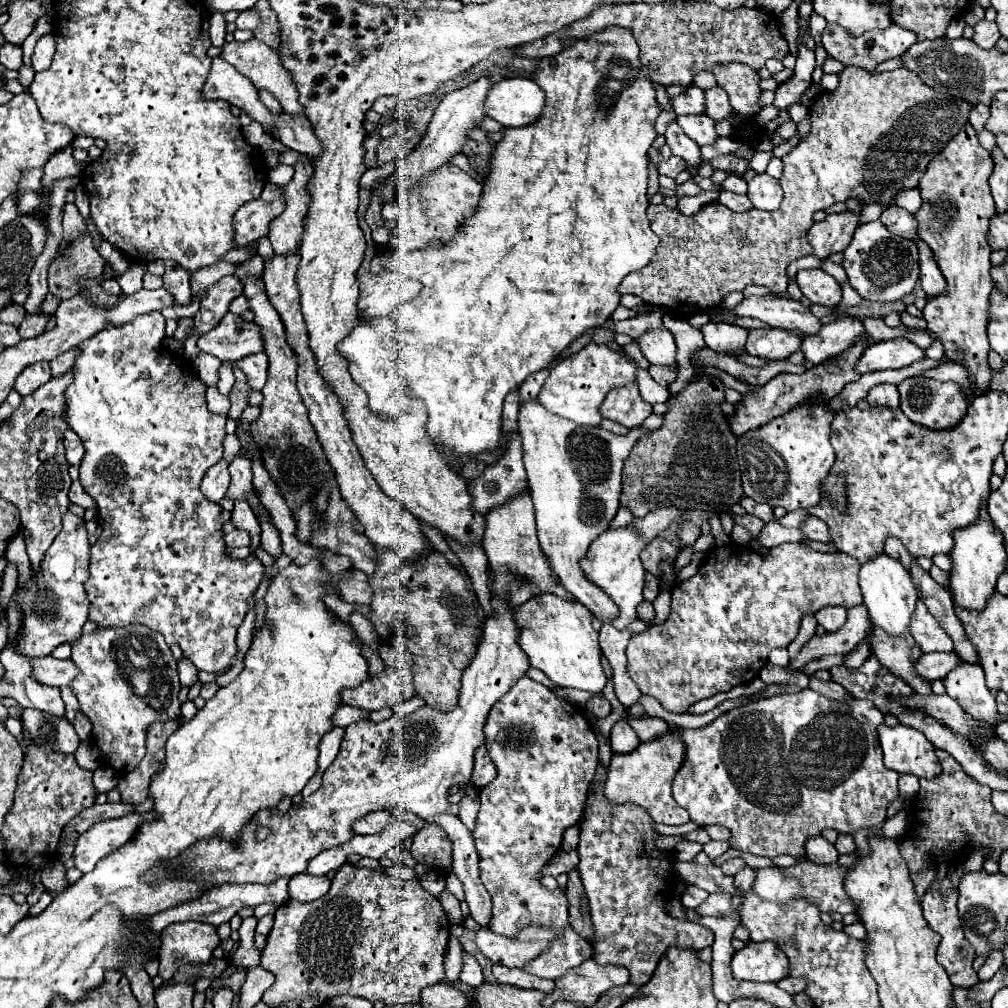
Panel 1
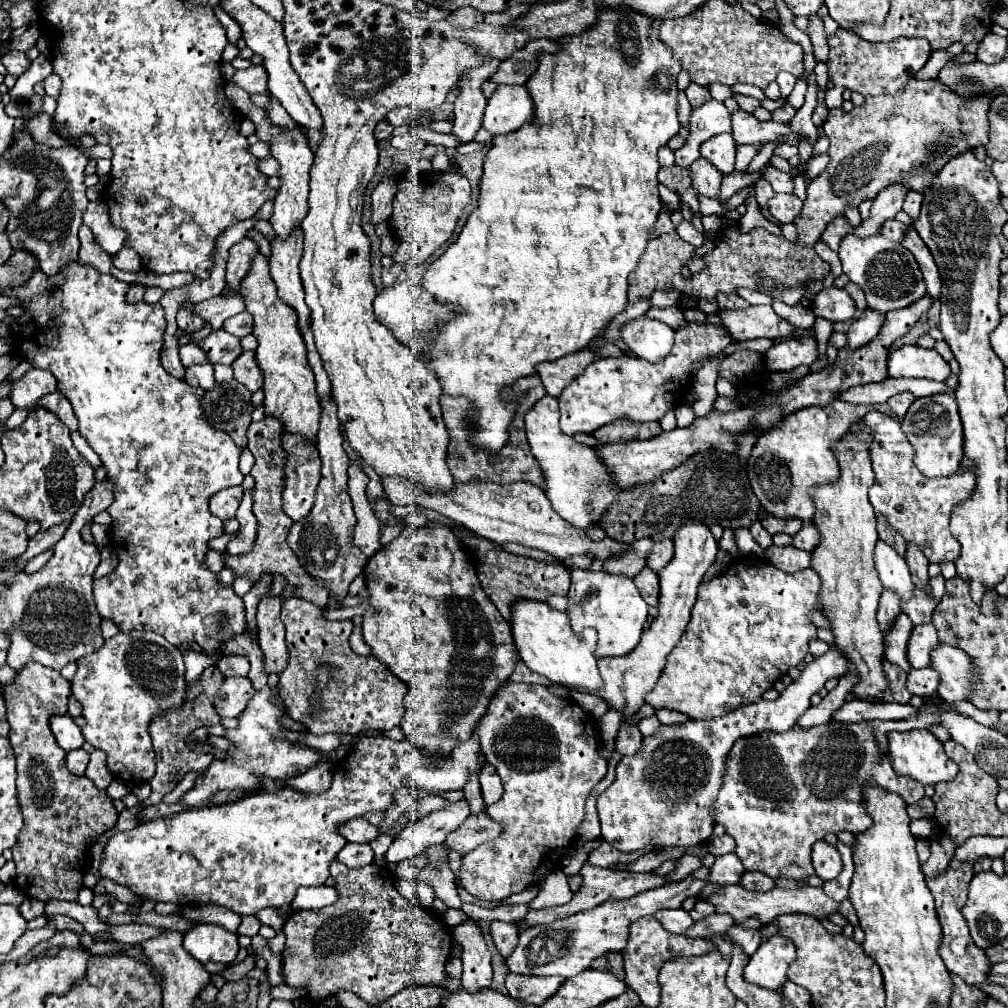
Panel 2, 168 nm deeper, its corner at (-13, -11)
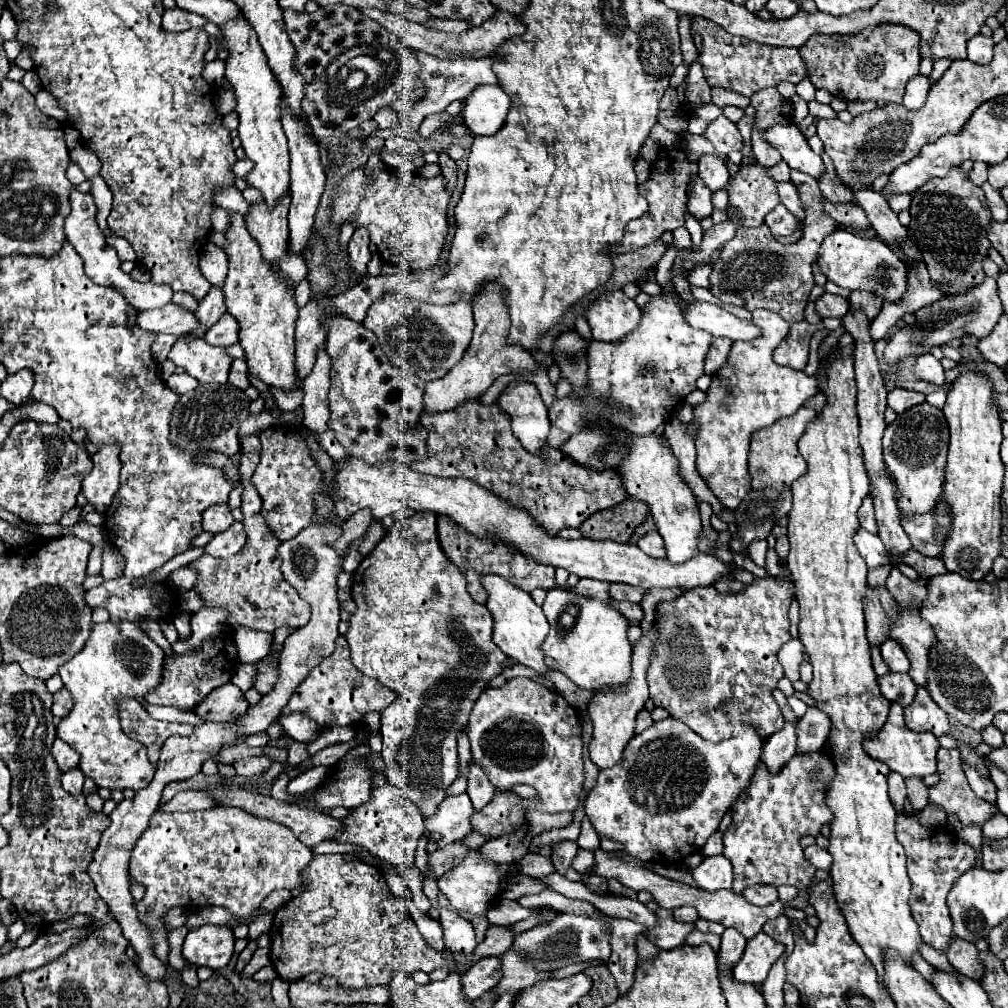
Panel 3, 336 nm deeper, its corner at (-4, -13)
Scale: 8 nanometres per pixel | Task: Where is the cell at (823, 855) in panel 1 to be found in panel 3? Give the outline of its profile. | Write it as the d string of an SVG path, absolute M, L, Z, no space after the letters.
M811 845L811 847L805 847L805 857L807 861L815 867L815 869L823 869L823 871L829 871L831 869L831 855L827 849L819 847L819 845Z

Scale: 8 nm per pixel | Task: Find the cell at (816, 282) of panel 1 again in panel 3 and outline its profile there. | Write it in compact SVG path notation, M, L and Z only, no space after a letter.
M823 293L815 301L815 311L817 311L819 317L839 317L839 319L843 319L849 313L849 301L839 297L839 295Z

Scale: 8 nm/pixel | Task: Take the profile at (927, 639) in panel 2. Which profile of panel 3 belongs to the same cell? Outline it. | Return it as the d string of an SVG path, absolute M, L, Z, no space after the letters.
M895 639L885 641L885 645L881 645L881 655L891 671L897 671L897 673L909 671L909 659L899 641L895 641Z

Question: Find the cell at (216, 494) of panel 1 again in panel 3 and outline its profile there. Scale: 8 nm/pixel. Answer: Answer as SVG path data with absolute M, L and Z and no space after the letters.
M227 503L211 505L203 511L203 529L205 531L219 533L219 531L225 531L231 523L233 523L233 517L231 517L231 509Z

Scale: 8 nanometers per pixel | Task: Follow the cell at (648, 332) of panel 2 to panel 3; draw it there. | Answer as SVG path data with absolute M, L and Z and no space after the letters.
M613 291L587 309L587 323L595 341L619 343L639 327L641 309L623 291Z

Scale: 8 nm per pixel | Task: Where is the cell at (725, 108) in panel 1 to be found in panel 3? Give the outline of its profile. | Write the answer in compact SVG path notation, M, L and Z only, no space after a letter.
M787 123L787 125L773 125L769 129L763 129L763 139L773 145L783 161L791 167L791 169L797 169L797 171L803 171L807 175L813 175L813 177L821 177L823 173L823 161L821 157L817 157L807 139L803 137L803 133L799 131L799 127L795 123Z

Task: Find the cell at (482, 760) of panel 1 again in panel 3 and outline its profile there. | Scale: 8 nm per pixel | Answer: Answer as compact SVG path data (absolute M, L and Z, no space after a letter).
M479 765L469 767L469 785L467 785L467 795L471 797L471 803L475 809L483 809L491 799L493 799L495 787L489 783L485 771Z

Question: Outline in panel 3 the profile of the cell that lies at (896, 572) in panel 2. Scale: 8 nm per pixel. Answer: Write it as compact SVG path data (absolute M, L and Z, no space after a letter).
M859 529L857 537L855 537L855 545L857 545L859 555L865 559L869 569L879 569L879 567L891 565L887 549L877 535L865 533L865 529Z

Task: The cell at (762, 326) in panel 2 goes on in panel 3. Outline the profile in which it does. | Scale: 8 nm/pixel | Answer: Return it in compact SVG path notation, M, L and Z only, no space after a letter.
M689 303L683 313L689 325L705 329L707 333L713 333L713 337L727 337L731 341L751 341L761 337L761 327L757 327L753 321L739 319L711 303Z

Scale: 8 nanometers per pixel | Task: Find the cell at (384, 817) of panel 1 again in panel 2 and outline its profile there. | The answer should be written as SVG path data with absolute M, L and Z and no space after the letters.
M350 819L350 823L342 823L338 831L342 831L342 837L350 843L368 843L378 837L378 829L364 819Z

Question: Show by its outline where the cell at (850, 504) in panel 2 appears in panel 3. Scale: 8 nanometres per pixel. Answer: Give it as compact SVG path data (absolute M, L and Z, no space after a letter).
M827 357L827 361L827 381L821 385L827 405L799 441L799 451L809 467L807 473L791 485L791 553L787 557L787 567L795 581L801 607L799 639L813 665L809 695L833 723L827 741L833 745L837 777L825 799L835 815L829 837L831 845L827 849L833 855L833 893L853 939L877 969L879 985L885 989L883 953L893 949L907 965L911 965L911 957L921 953L923 939L909 909L911 881L905 867L905 849L895 839L897 811L887 795L887 775L891 769L885 763L871 759L863 749L863 741L885 725L891 707L891 703L881 697L877 675L871 667L863 613L867 565L853 543L859 529L857 511L871 489L871 481L859 445L853 357L833 361Z

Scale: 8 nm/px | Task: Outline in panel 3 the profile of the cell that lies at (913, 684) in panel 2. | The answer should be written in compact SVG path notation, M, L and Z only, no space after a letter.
M909 673L883 675L883 677L879 677L879 687L881 687L881 693L891 703L899 703L903 707L907 707L913 701L915 691L917 691L917 685L909 677Z

